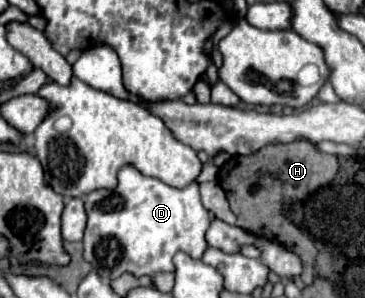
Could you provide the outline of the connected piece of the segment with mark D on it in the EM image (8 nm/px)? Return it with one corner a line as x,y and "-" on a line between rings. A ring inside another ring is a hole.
123,167
119,171
119,185
113,191
93,191
85,197
85,209
87,209
87,229
83,237
83,257
93,265
93,269
101,275
105,281
113,281
121,277
123,273
131,275
149,275
155,277
159,273
173,273
173,255
183,251
193,259
201,259
207,243
205,233
209,229
211,213
201,205
199,199
199,185
191,183
185,189
173,189
165,185
163,181
155,177
145,177
133,167

